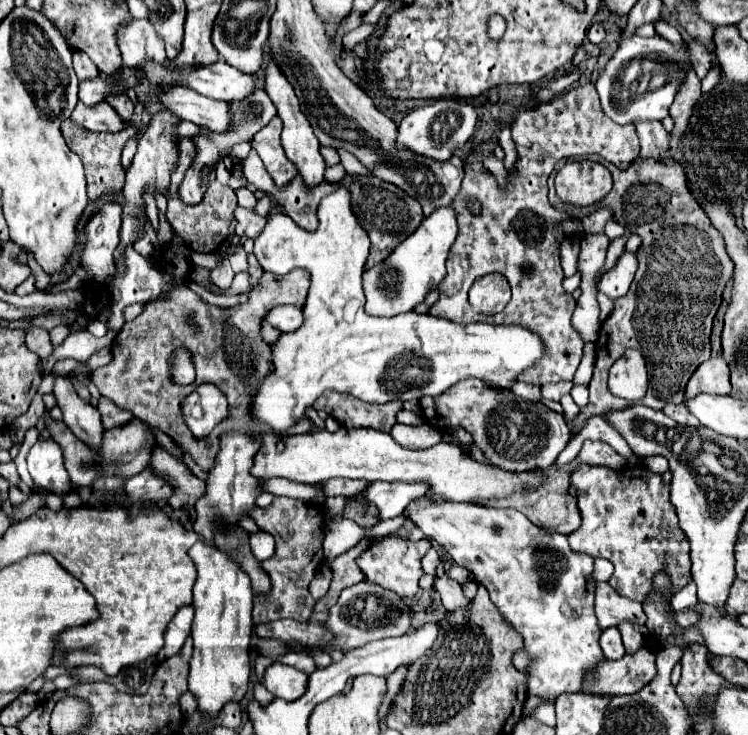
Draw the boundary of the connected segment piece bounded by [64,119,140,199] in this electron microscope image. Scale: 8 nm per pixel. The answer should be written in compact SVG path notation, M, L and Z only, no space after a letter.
M70 119L64 121L64 139L66 139L68 147L84 163L84 173L86 173L86 181L88 181L88 197L90 199L96 199L102 193L116 193L124 187L120 153L130 139L138 139L138 137L140 137L140 131L136 127L128 127L124 131L118 131L118 133L94 133L94 131L86 131L84 127L78 127L76 123L70 123Z

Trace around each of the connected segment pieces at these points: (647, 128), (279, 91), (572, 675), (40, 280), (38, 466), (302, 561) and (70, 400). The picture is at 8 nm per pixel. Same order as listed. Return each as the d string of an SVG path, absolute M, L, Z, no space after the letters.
M636 121L640 137L640 157L666 157L668 155L668 133L660 121Z
M268 59L266 63L266 77L264 77L264 89L268 93L268 97L272 99L272 103L276 105L278 109L278 115L280 119L284 121L284 129L282 129L282 147L286 151L286 157L296 163L300 175L304 177L306 183L312 183L312 185L318 185L324 181L324 171L326 171L326 161L320 153L320 143L306 119L306 115L300 111L300 103L298 103L298 97L294 93L294 87L290 85L290 81L286 79L286 75L282 75L278 63L272 59Z
M422 495L410 501L404 515L416 527L420 527L428 539L434 539L446 547L454 563L468 569L476 577L476 583L488 589L490 599L500 609L502 617L508 619L524 637L524 649L518 651L524 659L516 669L526 673L528 695L556 701L562 693L582 691L582 675L604 657L598 645L600 627L594 613L596 581L592 577L594 559L590 555L578 555L570 549L566 535L542 531L516 509L494 509L478 503L434 501L428 495Z
M26 251L26 255L28 255L28 265L30 265L30 269L32 269L32 273L36 275L36 287L38 289L44 289L44 287L48 287L50 285L50 281L52 281L52 275L48 275L38 263L36 263L36 259Z
M54 439L38 441L30 449L26 461L28 461L28 471L38 487L52 491L56 495L66 495L72 489L60 445Z
M274 497L268 509L256 507L250 515L260 529L274 535L276 553L262 561L262 569L266 569L272 589L266 595L254 597L254 623L266 623L276 619L294 619L306 621L312 613L314 599L308 591L310 581L314 579L314 569L322 561L322 513L316 505L304 503L290 497Z
M58 377L52 393L56 395L56 401L62 409L62 415L64 415L62 421L66 423L66 427L78 439L82 439L90 449L98 453L102 447L102 435L104 435L98 409L78 397L68 377Z

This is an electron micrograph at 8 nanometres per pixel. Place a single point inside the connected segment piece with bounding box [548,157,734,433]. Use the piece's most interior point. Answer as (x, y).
(683, 266)

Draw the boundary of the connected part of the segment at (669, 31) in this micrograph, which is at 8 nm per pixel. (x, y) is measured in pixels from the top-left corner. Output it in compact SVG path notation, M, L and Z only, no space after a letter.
M660 19L660 21L658 21L658 33L660 33L662 37L666 37L666 39L674 39L674 43L678 43L678 39L682 37L682 35L678 33L678 29L676 29L672 23L668 23L666 19Z

